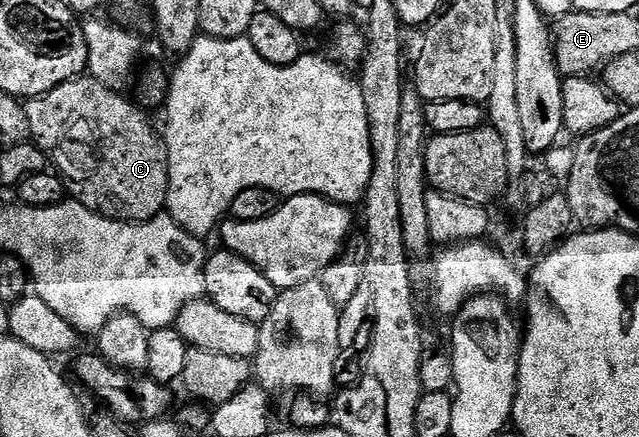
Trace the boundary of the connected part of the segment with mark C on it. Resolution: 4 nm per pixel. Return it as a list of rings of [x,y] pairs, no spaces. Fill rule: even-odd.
[[[84,74],[77,80],[57,86],[49,94],[30,97],[25,107],[31,140],[49,157],[58,175],[63,177],[70,199],[107,217],[108,220],[144,224],[145,221],[160,215],[167,207],[167,146],[157,128],[155,132],[150,118],[145,114],[147,112],[138,103],[130,100],[130,104],[123,94],[122,91],[105,86]]]

